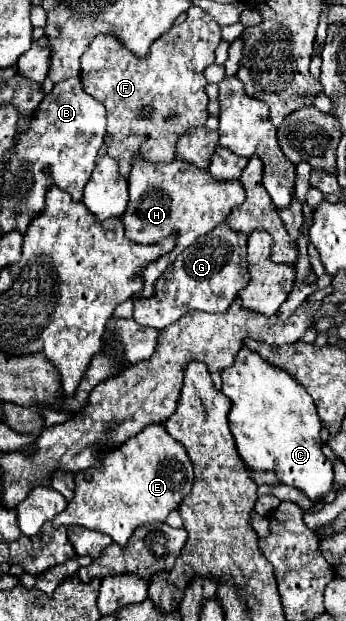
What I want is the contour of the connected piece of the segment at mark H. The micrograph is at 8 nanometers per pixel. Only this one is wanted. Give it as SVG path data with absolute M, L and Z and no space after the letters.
M138 156L128 178L128 188L130 200L126 212L122 214L126 238L138 244L156 244L158 240L164 240L168 236L176 238L176 246L172 252L158 258L156 262L150 262L142 272L138 272L138 276L142 276L144 280L144 288L142 292L138 292L138 296L132 296L132 300L154 294L154 284L158 276L162 276L162 272L170 268L176 256L186 250L194 240L198 240L198 236L206 236L206 232L222 224L232 208L244 202L244 188L238 180L216 182L208 174L208 170L198 170L178 158L170 164L154 164Z

